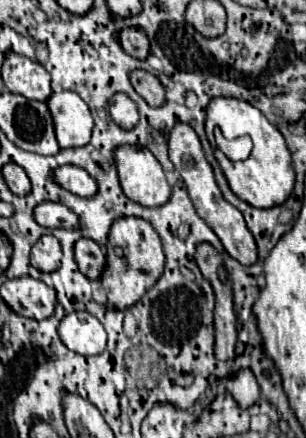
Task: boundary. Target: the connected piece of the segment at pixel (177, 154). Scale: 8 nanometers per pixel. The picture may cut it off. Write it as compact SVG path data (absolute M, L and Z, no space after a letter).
M178 123L172 131L170 131L170 139L168 139L168 153L170 153L170 161L174 163L176 171L180 173L186 189L188 189L188 195L194 203L194 209L196 213L206 221L206 225L218 235L218 239L222 241L224 249L228 251L230 257L234 257L236 261L240 261L242 265L254 265L258 261L258 251L256 251L256 241L250 233L250 229L246 227L244 223L244 217L242 213L232 207L220 193L218 185L216 185L216 179L214 179L214 171L210 167L210 163L206 161L206 155L204 155L204 149L202 149L202 143L196 135L196 131L186 125L186 123Z

